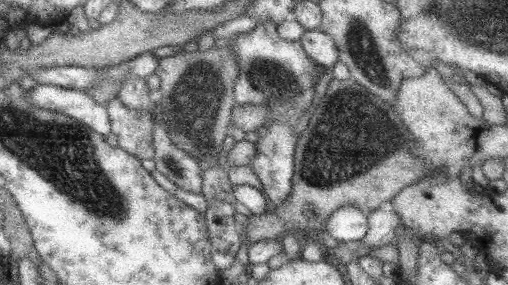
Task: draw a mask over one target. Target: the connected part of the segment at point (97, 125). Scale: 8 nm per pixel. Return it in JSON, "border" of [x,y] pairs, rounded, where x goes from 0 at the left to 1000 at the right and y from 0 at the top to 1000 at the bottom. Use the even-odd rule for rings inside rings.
{"border":[[[75,295],[57,316],[57,354],[83,382],[146,411],[199,474],[220,470],[211,372],[193,361],[169,316]]]}

